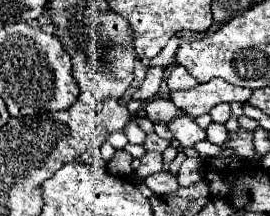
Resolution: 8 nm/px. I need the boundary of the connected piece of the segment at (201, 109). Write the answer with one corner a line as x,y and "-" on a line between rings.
213,79
209,83
199,83
189,91
171,91
171,99
181,107
189,117
199,117
209,113
217,103
245,103
253,91
245,87
235,87
227,81

